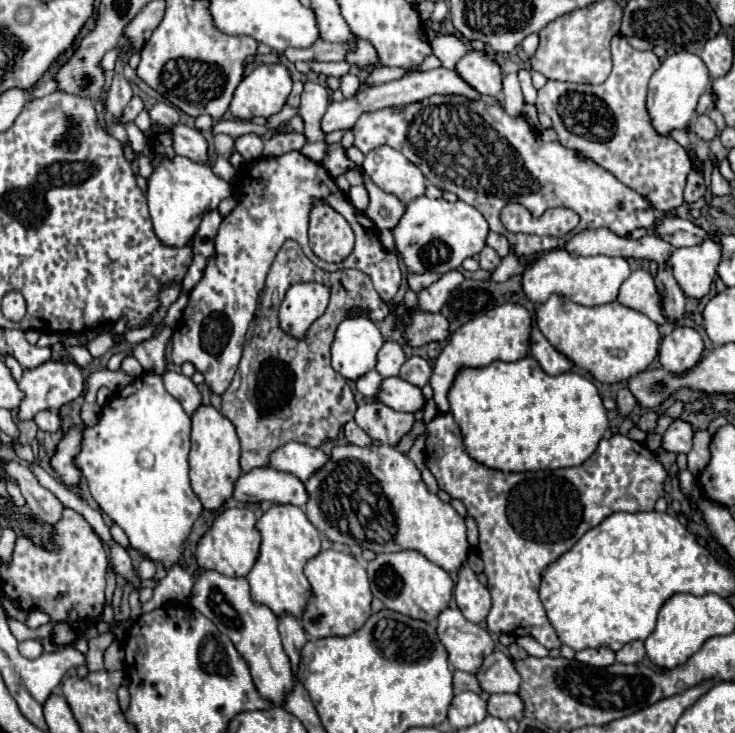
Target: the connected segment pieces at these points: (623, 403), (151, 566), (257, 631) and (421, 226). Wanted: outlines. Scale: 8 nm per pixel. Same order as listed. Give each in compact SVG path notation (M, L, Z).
M622 387L622 389L618 391L616 405L618 405L618 411L620 411L620 415L628 415L628 413L634 409L634 405L636 405L636 399L634 399L632 391L628 391L628 387Z
M145 558L141 562L139 568L137 569L137 573L140 580L150 579L154 576L156 570L157 570L156 564L153 561L150 561L149 559Z
M204 571L194 583L194 597L190 599L190 605L196 607L208 619L212 619L218 631L232 639L238 653L250 665L250 675L254 679L258 693L264 699L272 701L274 705L282 705L284 695L292 689L290 661L282 649L276 615L268 607L256 605L250 599L248 581L244 577L232 579L232 577L220 575L218 571Z
M422 195L406 205L406 213L392 233L396 239L396 251L410 273L436 271L444 275L458 269L466 257L478 255L486 247L488 231L488 221L476 211L476 207L464 201L448 203L446 199L428 199Z

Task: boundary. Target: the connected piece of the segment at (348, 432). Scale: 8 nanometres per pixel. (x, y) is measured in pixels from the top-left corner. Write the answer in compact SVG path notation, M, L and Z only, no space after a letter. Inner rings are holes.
M348 421L348 423L344 425L344 435L346 435L346 439L348 439L352 445L358 445L358 447L368 447L368 445L372 445L370 435L368 435L366 431L362 431L354 421Z

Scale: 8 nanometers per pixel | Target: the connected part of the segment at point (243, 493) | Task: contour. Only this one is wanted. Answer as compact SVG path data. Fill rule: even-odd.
M262 467L252 469L250 473L244 473L238 479L234 499L242 503L270 501L270 503L304 507L304 503L308 503L308 491L304 487L304 481L296 479L292 473Z

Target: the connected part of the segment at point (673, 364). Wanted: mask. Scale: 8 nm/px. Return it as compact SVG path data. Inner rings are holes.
M676 327L662 339L658 359L662 367L674 375L690 371L702 357L704 343L696 329Z

